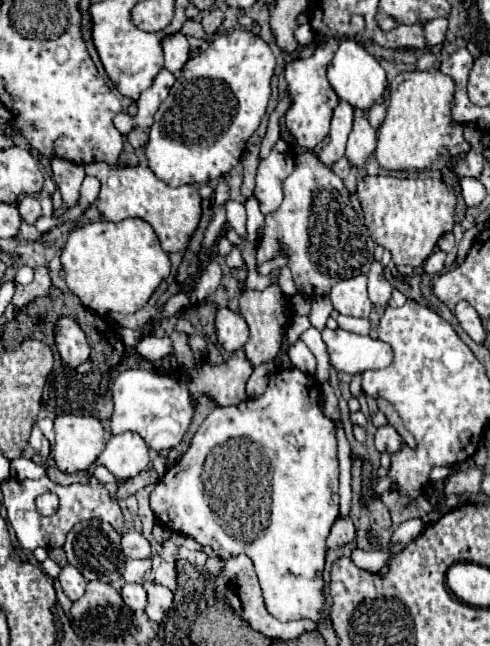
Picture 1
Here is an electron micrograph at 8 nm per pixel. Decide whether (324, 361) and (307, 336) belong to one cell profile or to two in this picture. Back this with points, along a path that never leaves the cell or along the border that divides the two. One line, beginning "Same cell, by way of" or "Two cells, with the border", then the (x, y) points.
Same cell, by way of (318, 349)

